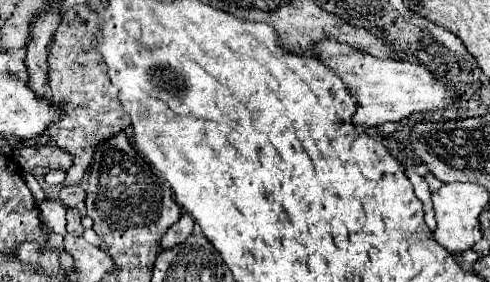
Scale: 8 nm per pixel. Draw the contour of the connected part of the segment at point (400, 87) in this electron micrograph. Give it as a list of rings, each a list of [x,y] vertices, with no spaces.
[[[328,39],[322,43],[314,43],[312,53],[320,63],[330,67],[346,83],[348,91],[356,97],[356,113],[352,115],[354,125],[376,127],[386,121],[396,123],[414,113],[442,109],[452,103],[452,95],[448,93],[446,83],[436,79],[422,65],[396,59],[378,59],[354,47],[346,47],[344,43]]]

